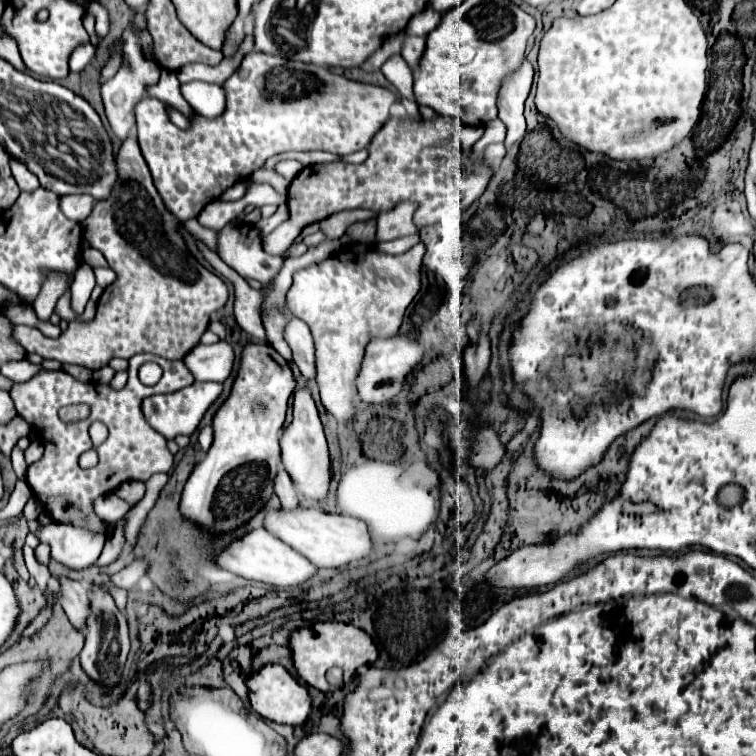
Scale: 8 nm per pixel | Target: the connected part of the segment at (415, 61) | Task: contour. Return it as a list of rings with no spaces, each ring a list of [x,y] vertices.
[[[407,36],[403,42],[403,50],[401,56],[405,58],[405,62],[409,64],[411,70],[415,70],[419,66],[419,60],[425,52],[425,38],[423,36]]]

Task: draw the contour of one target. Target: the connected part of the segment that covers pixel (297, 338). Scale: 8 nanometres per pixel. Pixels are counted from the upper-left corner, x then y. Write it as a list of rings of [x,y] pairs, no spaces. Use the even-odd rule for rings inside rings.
[[[291,318],[291,322],[285,328],[285,338],[287,344],[293,350],[293,360],[295,366],[301,370],[301,376],[305,382],[315,380],[315,342],[311,338],[311,330],[305,322],[299,318]]]

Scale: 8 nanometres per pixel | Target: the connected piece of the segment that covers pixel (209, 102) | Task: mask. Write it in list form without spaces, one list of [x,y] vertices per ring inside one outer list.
[[[189,82],[181,84],[181,94],[191,104],[191,108],[201,116],[217,118],[225,110],[225,90],[221,84]]]

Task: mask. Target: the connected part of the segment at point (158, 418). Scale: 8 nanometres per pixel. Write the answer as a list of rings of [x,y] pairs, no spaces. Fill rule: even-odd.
[[[195,382],[187,388],[181,388],[179,392],[171,392],[171,394],[157,394],[157,396],[149,396],[147,400],[143,400],[143,414],[147,418],[147,422],[159,432],[163,434],[167,440],[175,438],[177,434],[187,434],[191,436],[199,422],[203,420],[203,414],[207,412],[207,408],[219,398],[219,394],[223,392],[223,384],[219,382]]]

